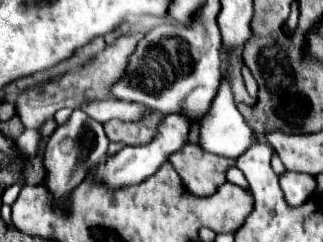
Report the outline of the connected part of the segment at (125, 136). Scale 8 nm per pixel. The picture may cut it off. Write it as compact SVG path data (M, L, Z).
M159 112L149 114L141 122L109 120L109 122L105 122L105 132L107 132L109 140L113 140L113 142L125 142L129 146L147 144L157 136L157 126L161 120L163 120L163 114L159 114Z

